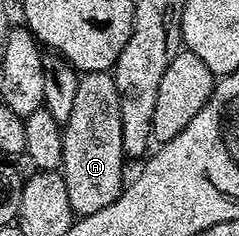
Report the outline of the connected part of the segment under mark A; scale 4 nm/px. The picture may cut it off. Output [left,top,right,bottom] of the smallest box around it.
[60,71,127,216]

